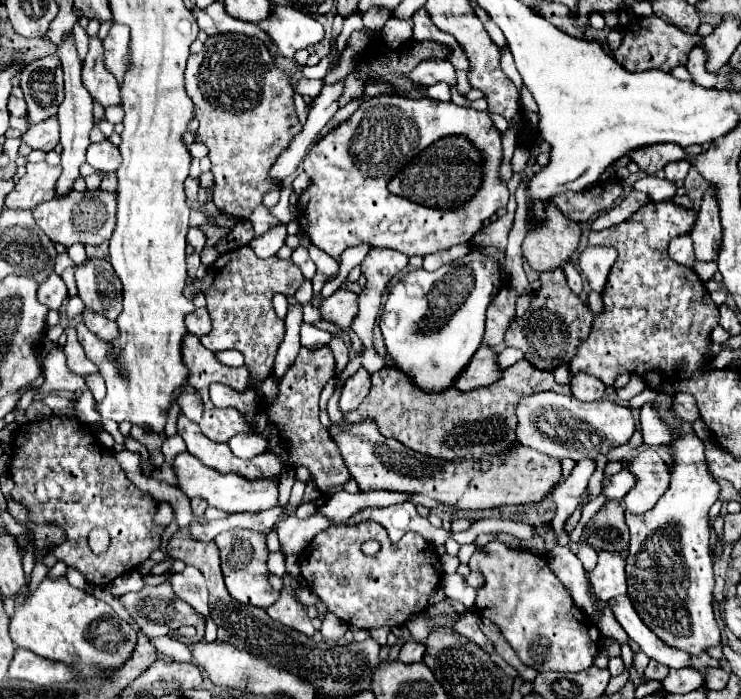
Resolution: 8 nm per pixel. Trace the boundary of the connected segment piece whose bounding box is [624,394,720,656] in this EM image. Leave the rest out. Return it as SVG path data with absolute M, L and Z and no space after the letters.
M660 394L654 402L660 408L662 416L682 436L680 440L672 442L672 478L670 488L662 496L662 500L658 500L658 504L644 514L632 514L628 510L624 512L626 524L632 534L630 552L626 556L628 598L642 622L650 630L654 630L662 642L698 656L708 646L720 644L720 628L716 624L712 608L714 562L708 542L708 510L718 500L720 486L708 474L704 462L704 442L694 434L690 424L678 422L674 418L674 398Z

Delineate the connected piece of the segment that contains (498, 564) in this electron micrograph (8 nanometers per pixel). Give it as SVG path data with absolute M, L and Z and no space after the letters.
M492 540L482 546L482 550L476 550L468 562L470 570L478 570L484 576L484 584L476 590L476 612L478 616L488 618L498 626L506 642L514 648L514 652L526 666L538 672L582 672L594 664L594 656L598 654L600 644L600 630L590 616L578 612L570 592L550 570L546 560L546 556L538 556L526 550L514 550L498 540Z

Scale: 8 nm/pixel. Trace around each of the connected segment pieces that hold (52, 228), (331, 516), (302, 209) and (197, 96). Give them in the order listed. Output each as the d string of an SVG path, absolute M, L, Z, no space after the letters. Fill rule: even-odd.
M72 192L70 196L66 196L66 200L48 200L38 204L38 208L32 210L36 224L42 228L42 232L52 240L52 242L60 242L66 248L82 242L86 246L98 246L102 242L108 242L112 232L114 232L114 224L116 224L116 204L114 204L114 196L110 192Z
M344 490L336 492L326 504L318 510L318 514L326 516L328 520L342 524L362 508L382 508L382 506L392 506L392 504L402 504L410 500L412 496L402 496L402 492L358 492L358 494L348 494Z
M378 94L364 100L344 124L310 148L304 158L304 172L312 178L312 186L300 196L296 214L308 238L336 262L346 248L362 242L392 248L406 256L426 256L468 242L486 218L498 208L506 208L510 192L500 178L500 162L502 140L488 112L432 98L412 100L398 94ZM450 136L470 140L484 160L482 184L468 202L454 210L440 210L388 192L388 162L410 160L410 156Z
M234 32L214 34L206 38L202 52L190 54L186 66L186 90L196 104L196 120L200 122L196 130L198 142L204 142L208 146L208 158L212 162L212 174L216 178L212 200L220 212L234 216L236 220L244 220L258 204L262 204L262 196L268 190L280 186L268 178L270 164L274 164L278 152L286 148L290 136L302 130L294 108L294 90L290 86L288 74L276 66L274 56L258 38Z

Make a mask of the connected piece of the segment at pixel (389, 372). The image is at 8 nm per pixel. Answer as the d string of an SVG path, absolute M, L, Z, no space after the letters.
M518 360L502 372L500 380L462 392L462 396L434 396L434 392L422 392L402 370L382 368L372 374L372 386L366 400L354 412L344 414L344 418L348 422L372 420L382 436L394 438L426 456L438 456L442 460L458 460L458 456L478 458L482 454L502 452L502 448L510 448L510 444L518 444L514 436L514 404L522 396L540 390L558 390L568 394L568 388L558 386L550 372L534 368L528 360Z

